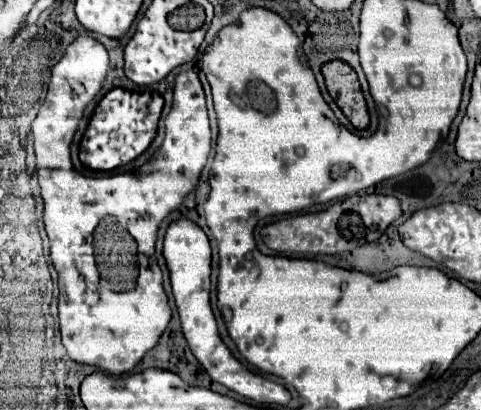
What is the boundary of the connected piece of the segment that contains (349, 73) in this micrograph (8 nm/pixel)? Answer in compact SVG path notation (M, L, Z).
M336 59L322 65L322 75L330 95L336 99L348 121L356 129L366 129L370 123L370 115L354 69L348 63Z

